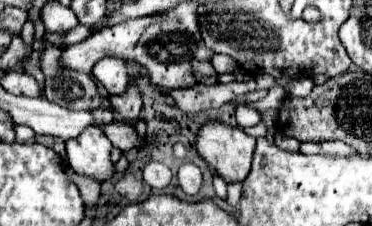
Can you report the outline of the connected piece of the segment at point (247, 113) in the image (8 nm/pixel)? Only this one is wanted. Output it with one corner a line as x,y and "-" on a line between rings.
236,106
235,116
237,126
255,126
261,120
261,114
247,106

